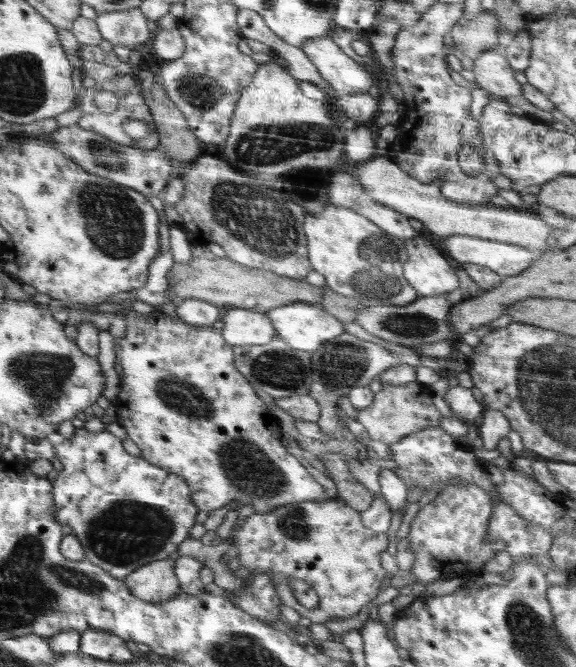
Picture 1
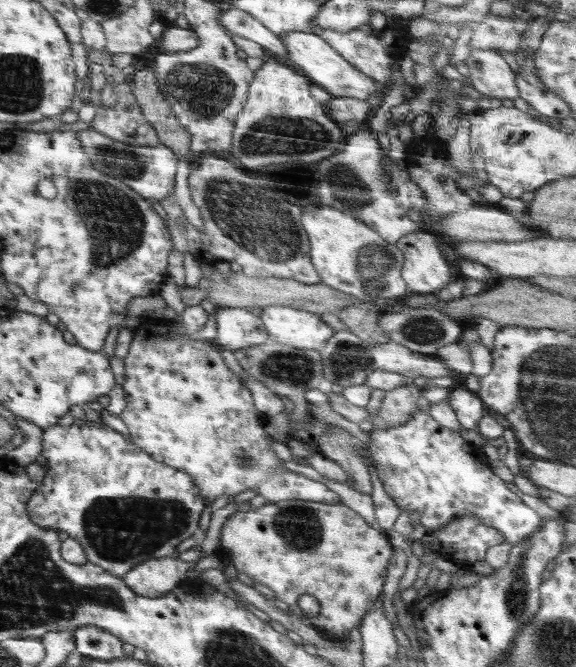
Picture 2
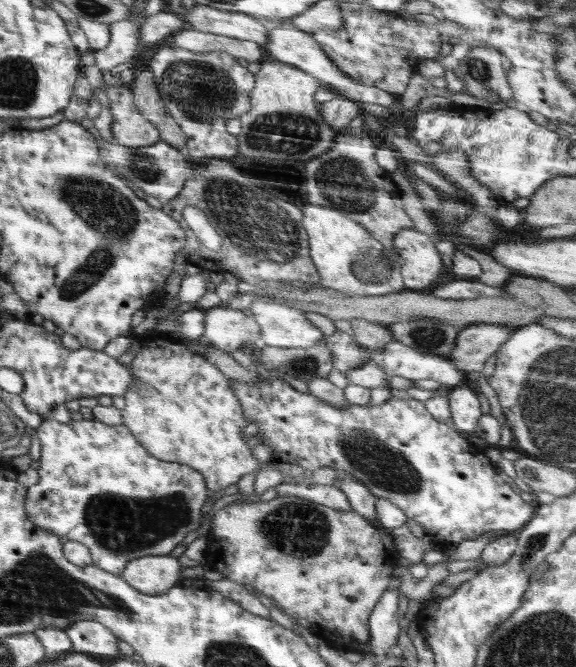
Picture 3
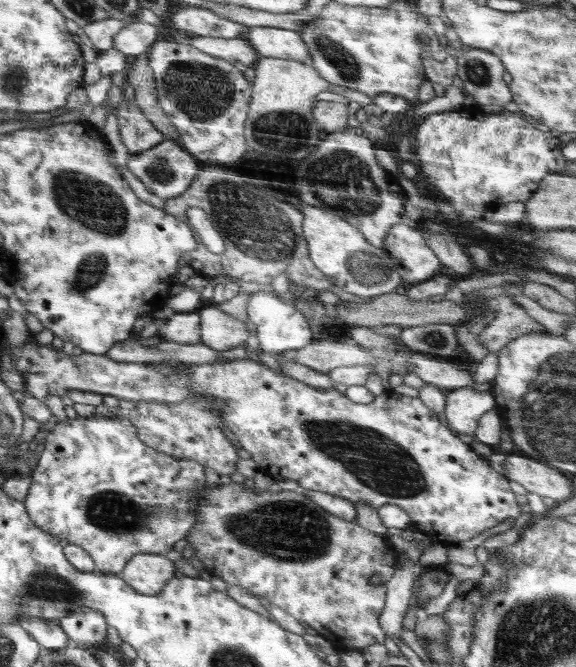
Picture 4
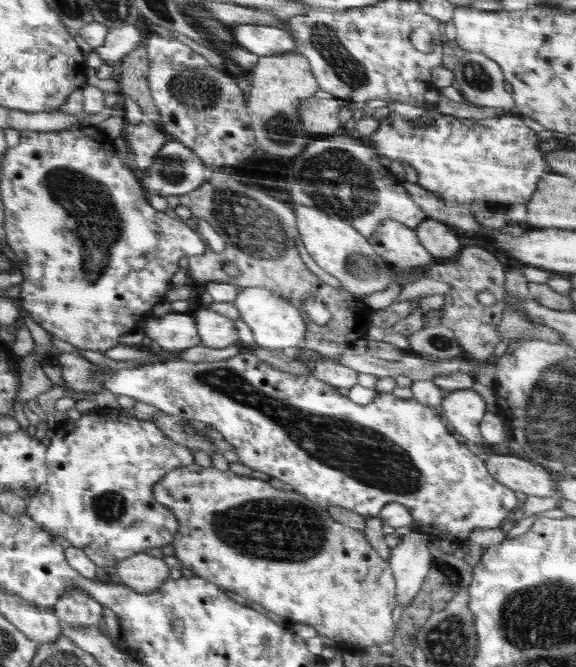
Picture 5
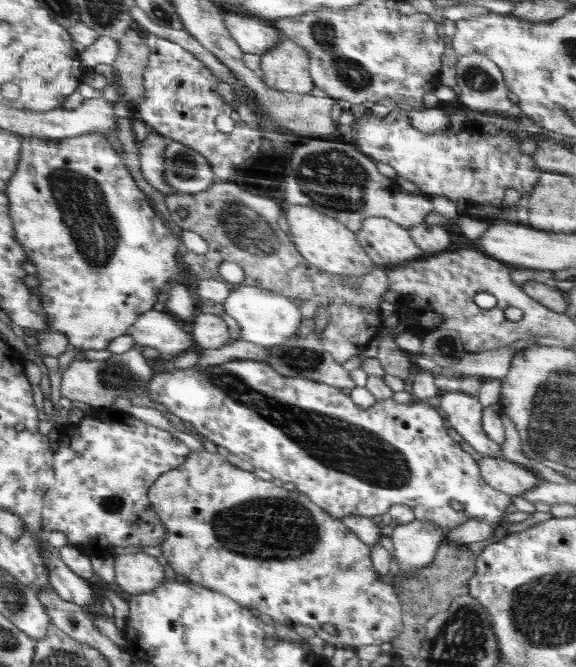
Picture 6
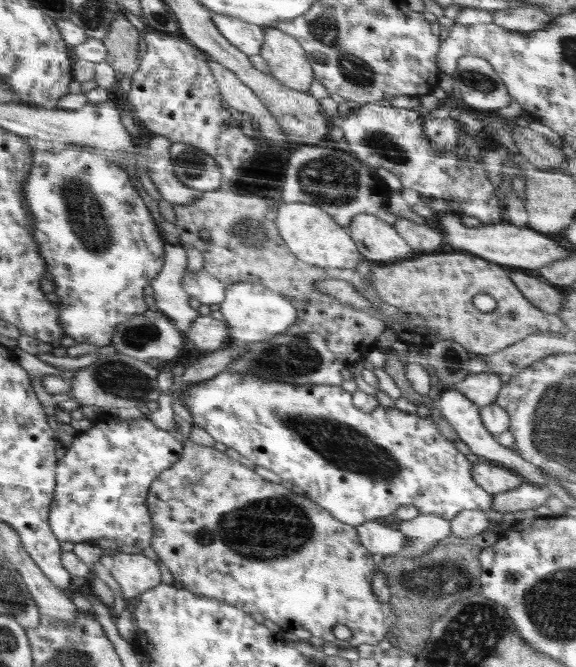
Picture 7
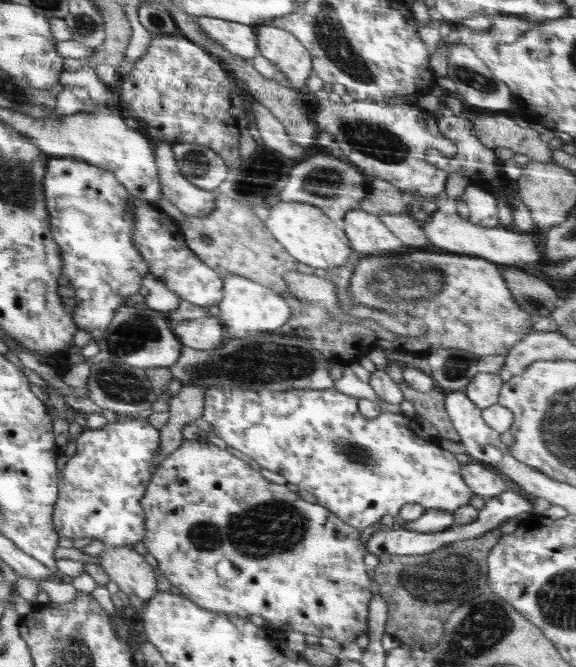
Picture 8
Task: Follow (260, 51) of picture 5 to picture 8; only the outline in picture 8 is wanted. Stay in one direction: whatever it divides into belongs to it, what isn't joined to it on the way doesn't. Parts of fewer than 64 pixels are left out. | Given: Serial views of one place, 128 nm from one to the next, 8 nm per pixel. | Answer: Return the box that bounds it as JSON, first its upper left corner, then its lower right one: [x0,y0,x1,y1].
[196,17,258,60]

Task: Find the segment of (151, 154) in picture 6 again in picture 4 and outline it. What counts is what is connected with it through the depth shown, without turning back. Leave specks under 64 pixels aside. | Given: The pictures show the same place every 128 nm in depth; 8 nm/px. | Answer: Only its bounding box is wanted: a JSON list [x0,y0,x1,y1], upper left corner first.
[116,97,166,155]

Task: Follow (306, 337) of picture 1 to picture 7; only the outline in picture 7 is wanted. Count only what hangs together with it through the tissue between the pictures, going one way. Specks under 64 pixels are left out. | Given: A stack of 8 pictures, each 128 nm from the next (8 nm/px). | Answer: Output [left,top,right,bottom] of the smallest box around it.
[219,282,297,343]

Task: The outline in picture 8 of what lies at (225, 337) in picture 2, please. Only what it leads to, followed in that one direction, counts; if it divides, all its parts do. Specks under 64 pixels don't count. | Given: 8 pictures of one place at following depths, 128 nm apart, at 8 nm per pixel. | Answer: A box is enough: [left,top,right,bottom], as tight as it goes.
[173,316,225,350]

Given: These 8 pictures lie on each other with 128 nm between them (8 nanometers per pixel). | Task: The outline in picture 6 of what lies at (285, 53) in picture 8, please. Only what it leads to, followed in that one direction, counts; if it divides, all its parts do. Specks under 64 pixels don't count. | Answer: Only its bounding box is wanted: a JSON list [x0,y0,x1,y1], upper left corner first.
[259,37,315,95]

